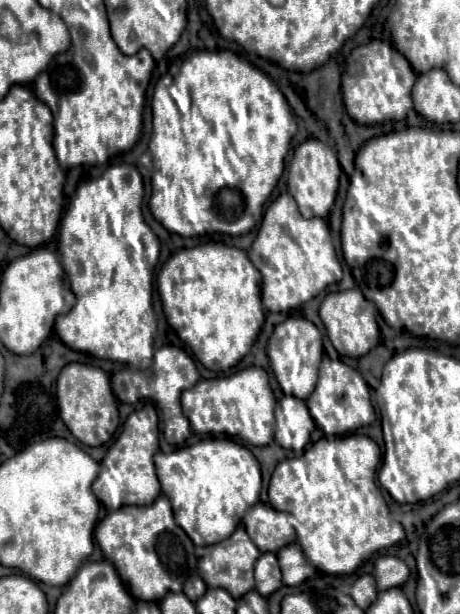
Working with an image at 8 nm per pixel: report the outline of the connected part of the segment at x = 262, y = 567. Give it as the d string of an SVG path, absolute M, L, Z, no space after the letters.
M263 553L255 563L255 583L257 591L263 597L269 597L273 591L277 591L281 583L281 571L277 565L277 557L273 553Z

